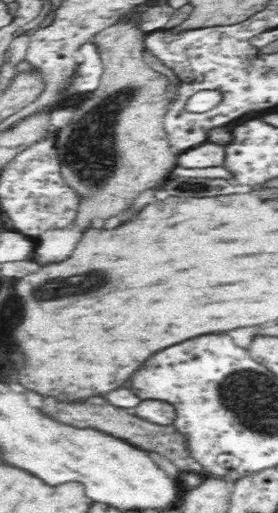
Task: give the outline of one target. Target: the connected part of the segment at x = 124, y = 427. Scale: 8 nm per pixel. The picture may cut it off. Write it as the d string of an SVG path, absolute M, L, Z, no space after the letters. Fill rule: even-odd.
M43 399L42 409L46 414L62 419L64 423L74 423L76 427L98 427L100 431L110 431L112 435L118 435L120 439L126 439L128 443L134 443L136 447L147 451L155 451L176 464L179 471L202 472L201 465L193 458L189 448L188 436L182 433L172 423L168 425L146 421L141 417L130 415L128 409L114 407L106 399L90 399L90 403L84 403L82 407L66 407L62 403L54 403L54 399Z

